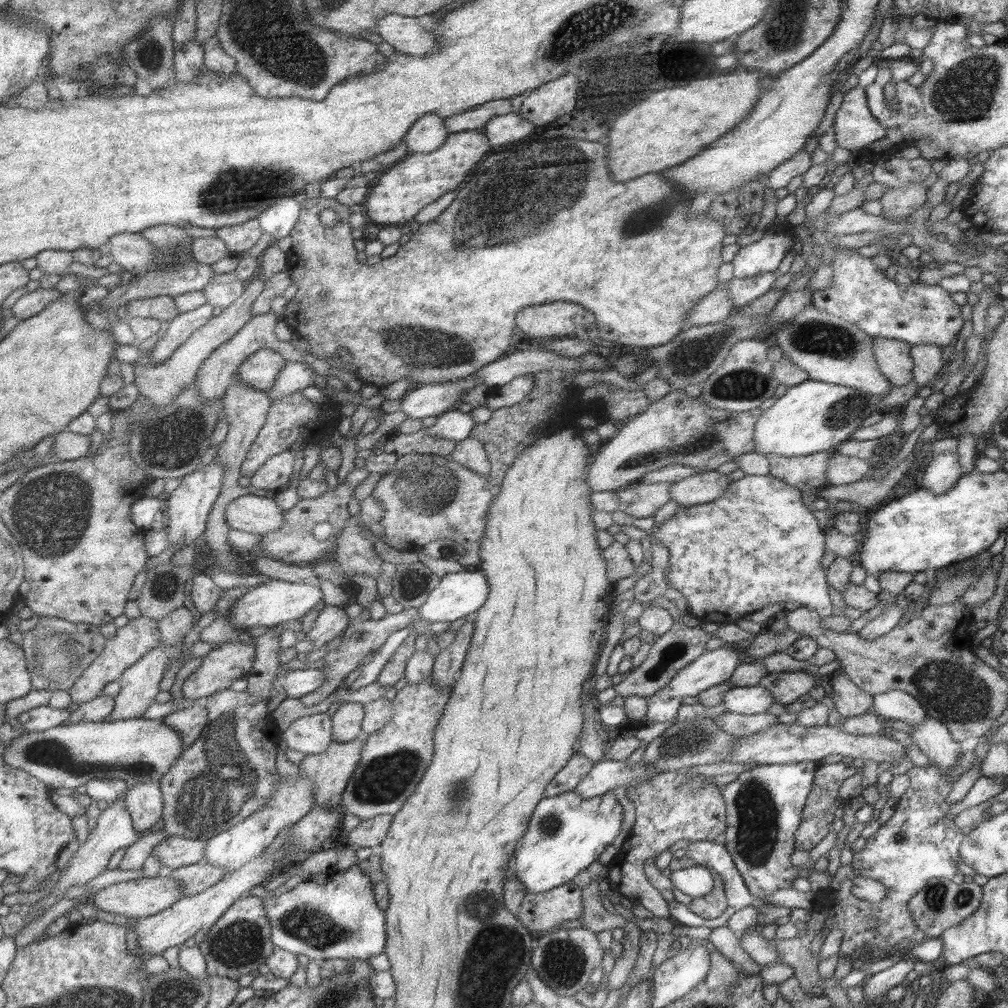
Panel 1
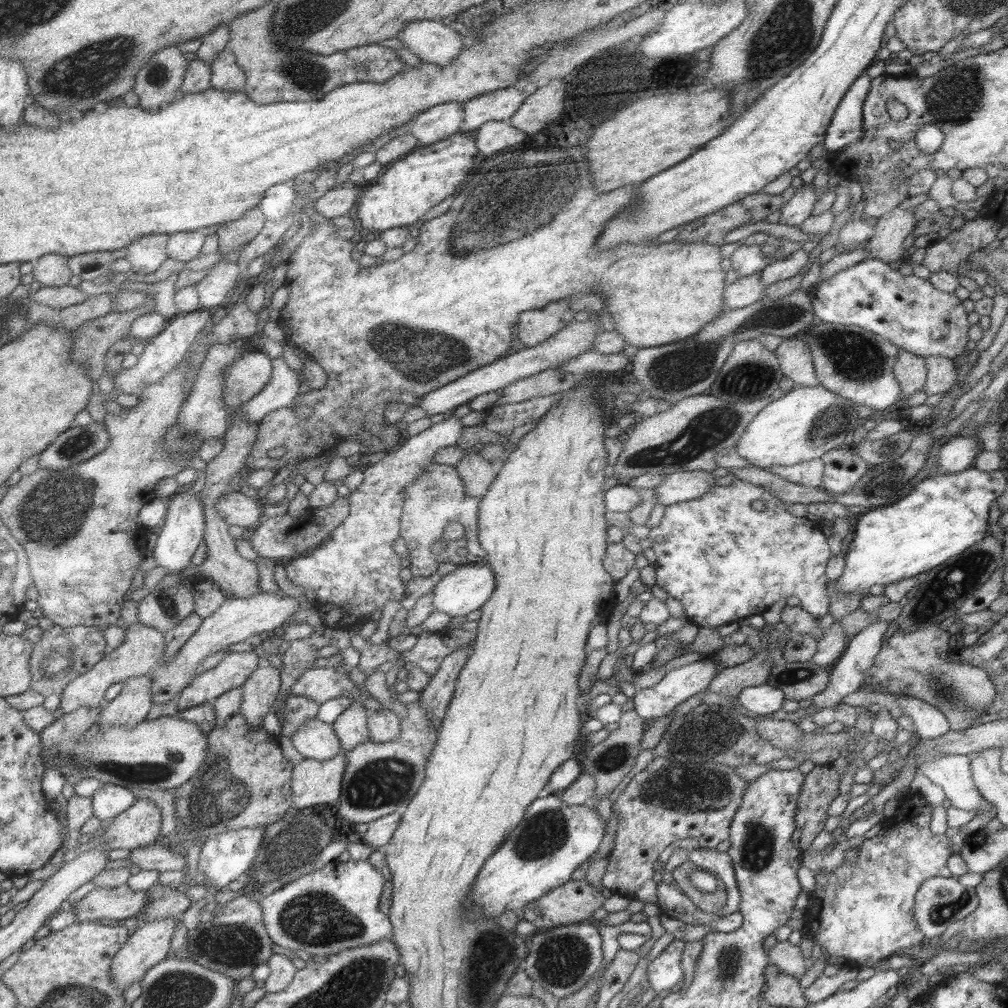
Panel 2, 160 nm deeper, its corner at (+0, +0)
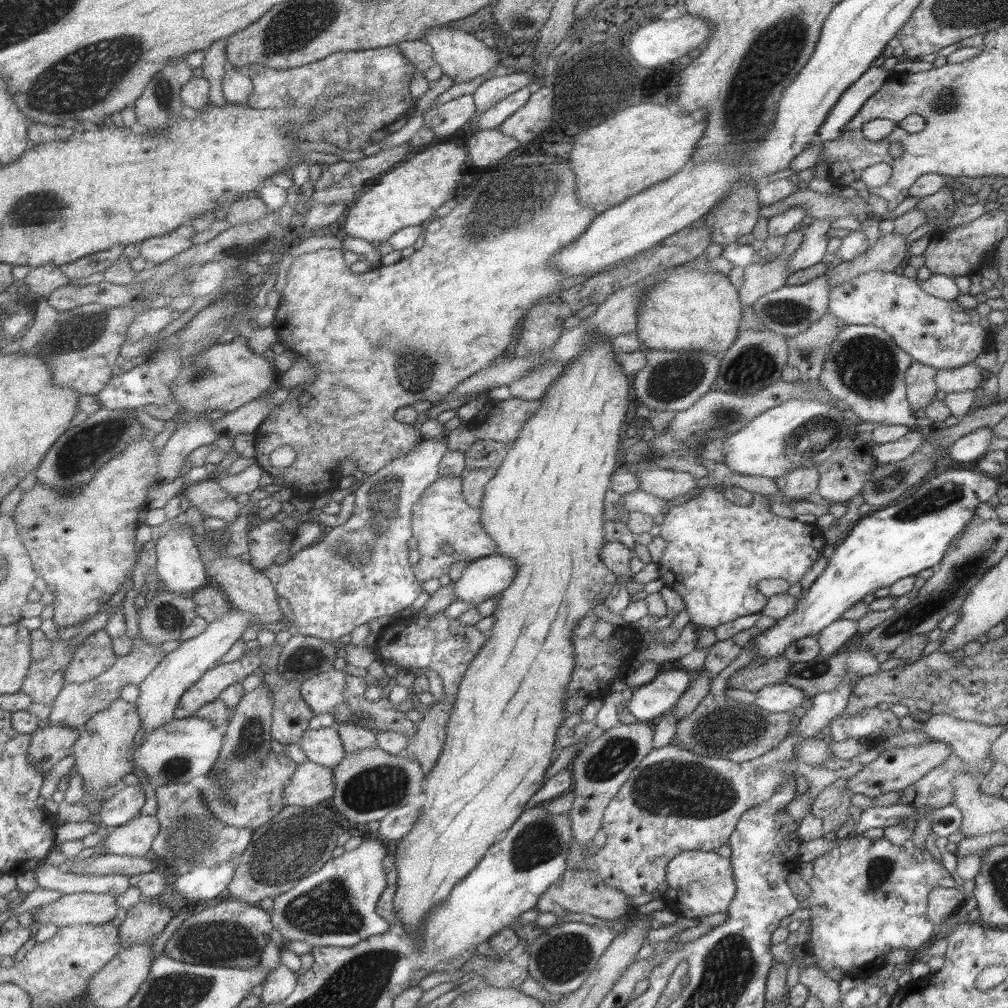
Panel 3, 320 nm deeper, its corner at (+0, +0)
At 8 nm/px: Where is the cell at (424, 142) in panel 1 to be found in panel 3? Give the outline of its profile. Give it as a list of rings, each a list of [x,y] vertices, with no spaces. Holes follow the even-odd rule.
[[[462,94],[456,99],[449,100],[435,108],[429,108],[423,114],[423,127],[427,126],[435,136],[451,136],[457,130],[463,128],[463,124],[469,122],[475,113],[472,94]]]

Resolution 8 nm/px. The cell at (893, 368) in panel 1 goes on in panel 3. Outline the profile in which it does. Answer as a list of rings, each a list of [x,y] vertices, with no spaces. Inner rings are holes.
[[[913,360],[905,371],[906,399],[914,414],[920,415],[934,400],[938,391],[934,381],[935,375],[936,370],[933,367]]]

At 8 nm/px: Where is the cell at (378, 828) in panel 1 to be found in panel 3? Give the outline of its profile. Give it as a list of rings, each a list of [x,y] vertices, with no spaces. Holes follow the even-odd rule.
[[[405,804],[392,808],[380,820],[379,828],[376,830],[379,836],[375,836],[384,842],[387,840],[400,840],[411,830],[413,823],[419,816],[419,806],[413,804]]]

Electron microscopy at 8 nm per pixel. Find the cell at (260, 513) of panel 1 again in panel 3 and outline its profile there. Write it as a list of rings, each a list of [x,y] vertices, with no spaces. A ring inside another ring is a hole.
[[[208,479],[188,484],[180,497],[185,497],[189,506],[197,509],[201,515],[212,516],[225,523],[233,522],[241,512],[237,502],[221,490],[217,480]]]

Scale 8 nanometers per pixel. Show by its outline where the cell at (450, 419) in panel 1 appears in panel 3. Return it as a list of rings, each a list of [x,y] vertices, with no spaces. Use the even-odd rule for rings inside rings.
[[[444,437],[429,438],[411,449],[411,453],[395,458],[389,465],[367,477],[355,486],[355,497],[350,518],[341,526],[331,528],[318,544],[304,547],[282,564],[269,565],[263,570],[275,589],[275,593],[289,604],[293,617],[293,630],[303,636],[314,636],[330,642],[338,642],[341,636],[349,634],[353,628],[374,618],[395,616],[398,611],[409,607],[422,591],[417,582],[407,556],[407,541],[411,538],[411,510],[421,499],[423,491],[438,477],[441,458],[447,451]]]

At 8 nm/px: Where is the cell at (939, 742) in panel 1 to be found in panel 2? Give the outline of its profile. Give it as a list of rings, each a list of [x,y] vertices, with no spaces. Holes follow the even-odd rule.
[[[967,755],[932,756],[919,765],[917,772],[940,786],[951,806],[981,814],[994,806],[975,788]]]

